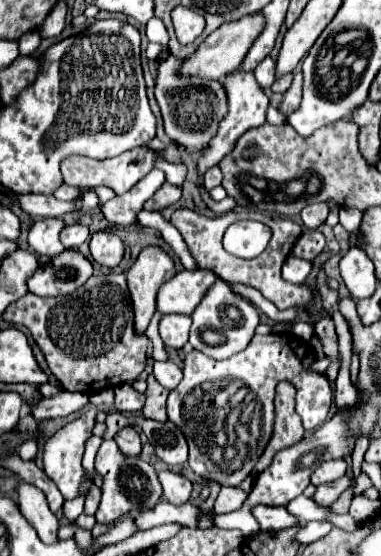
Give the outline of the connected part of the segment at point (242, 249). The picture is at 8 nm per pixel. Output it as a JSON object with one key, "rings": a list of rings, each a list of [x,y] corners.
{"rings":[[[236,221],[224,233],[224,249],[236,257],[252,259],[268,246],[272,232],[263,223]]]}

